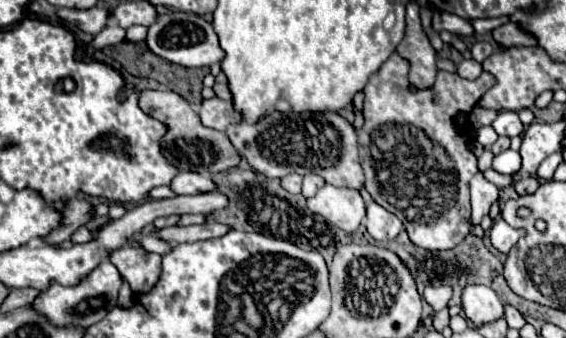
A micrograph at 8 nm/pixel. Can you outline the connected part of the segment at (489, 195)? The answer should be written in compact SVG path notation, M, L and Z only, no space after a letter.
M477 172L471 178L471 206L473 206L473 216L471 216L471 232L475 226L481 222L483 216L489 214L489 208L493 202L499 200L499 188L491 184L483 172Z

